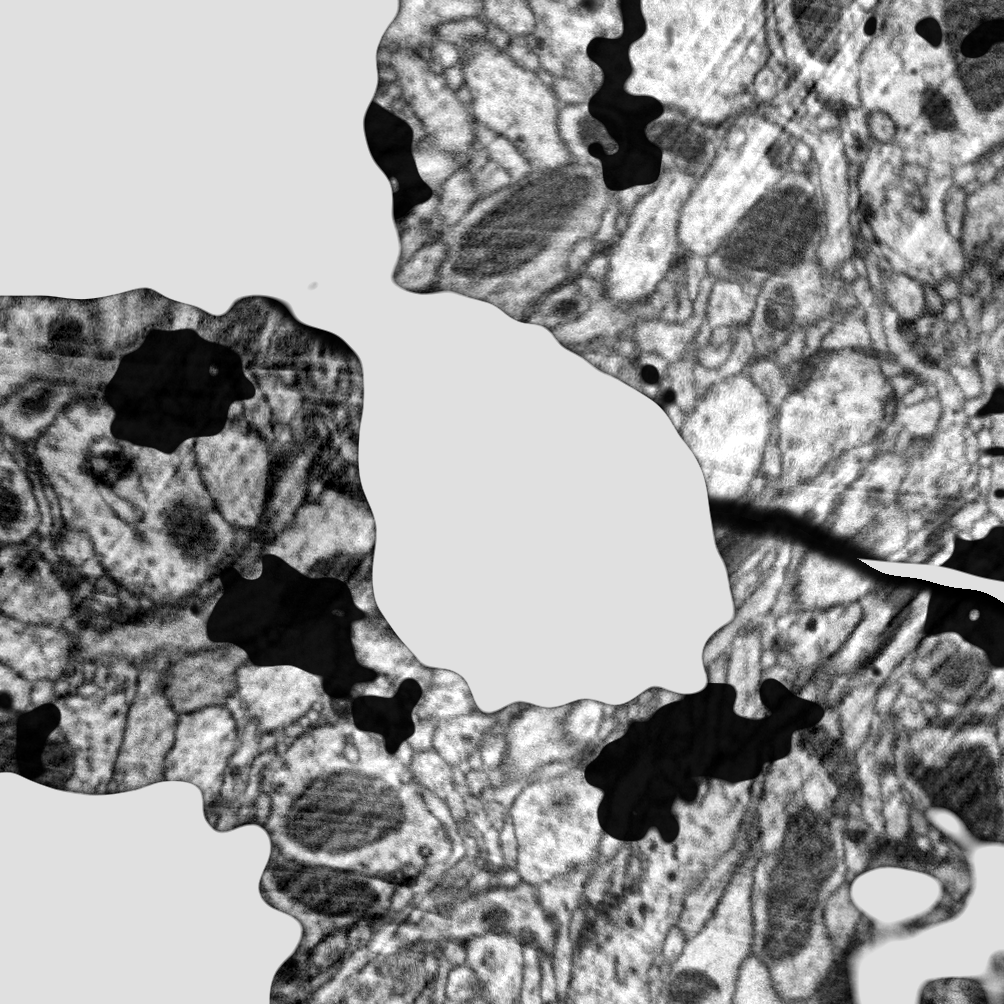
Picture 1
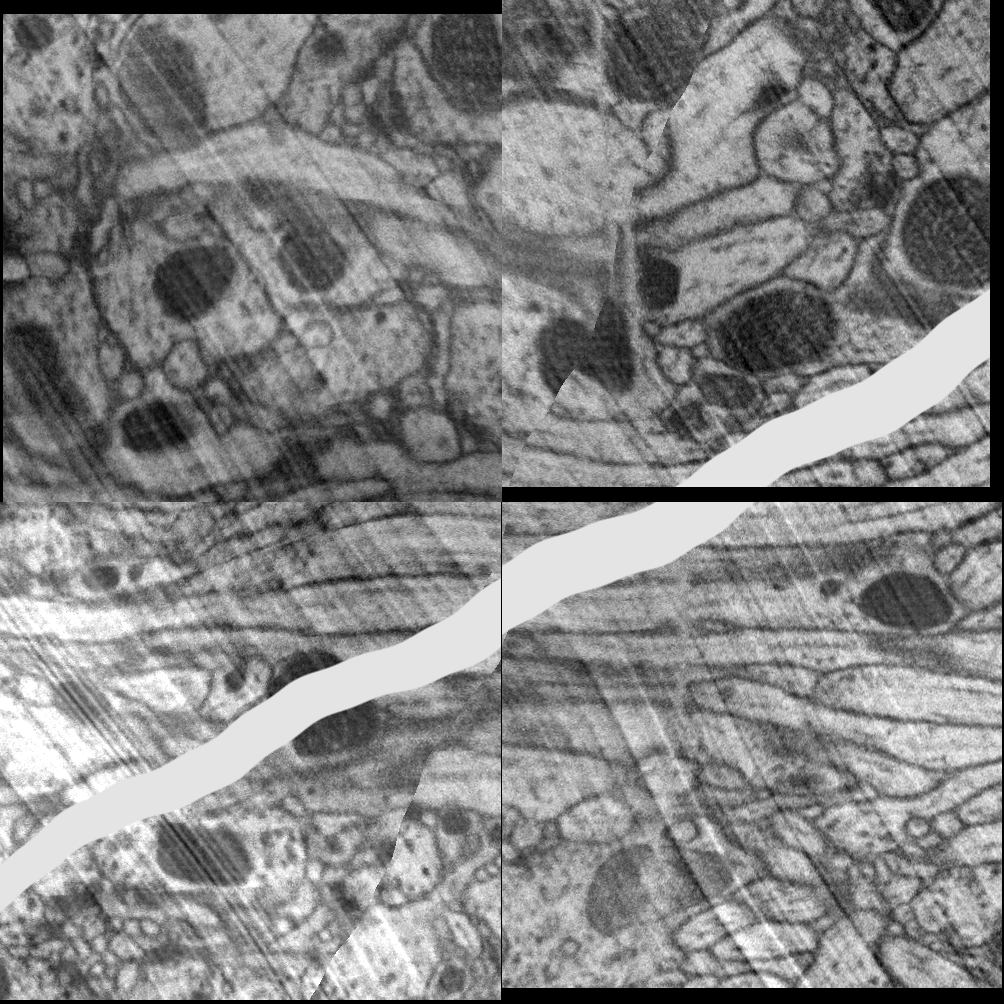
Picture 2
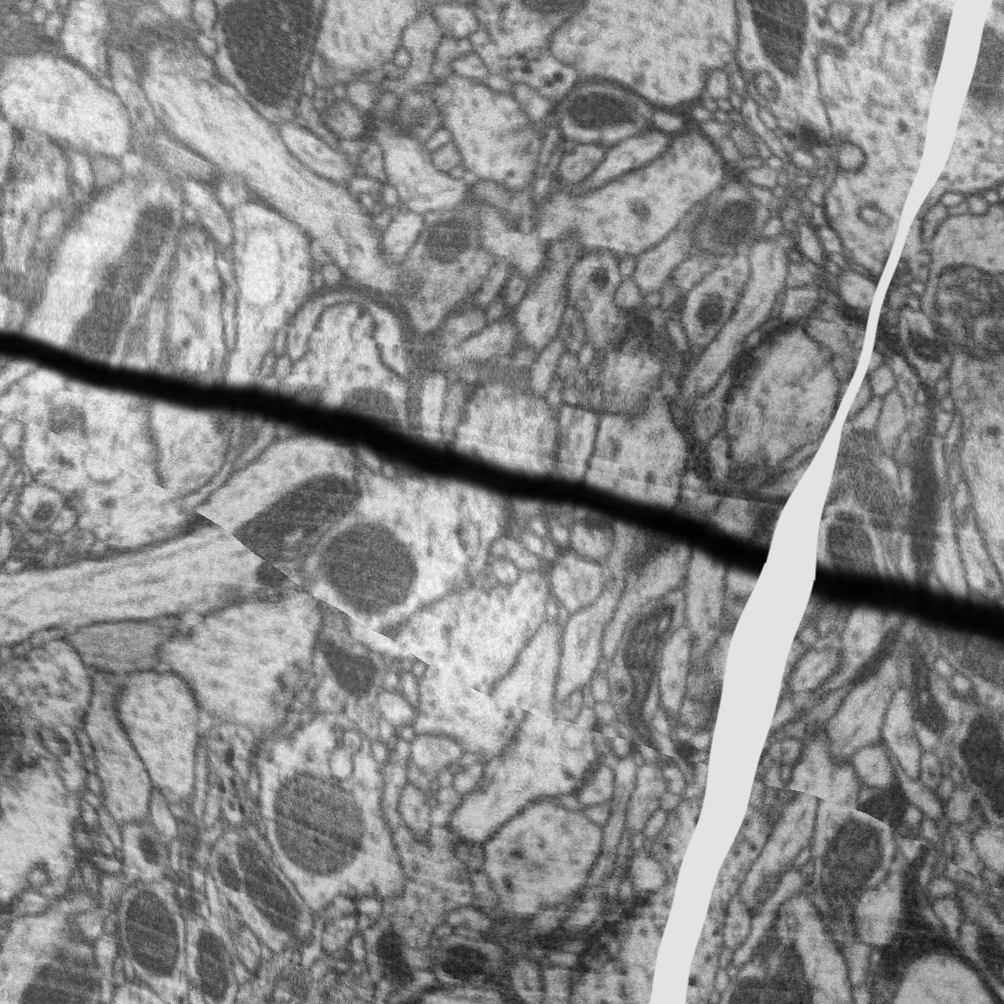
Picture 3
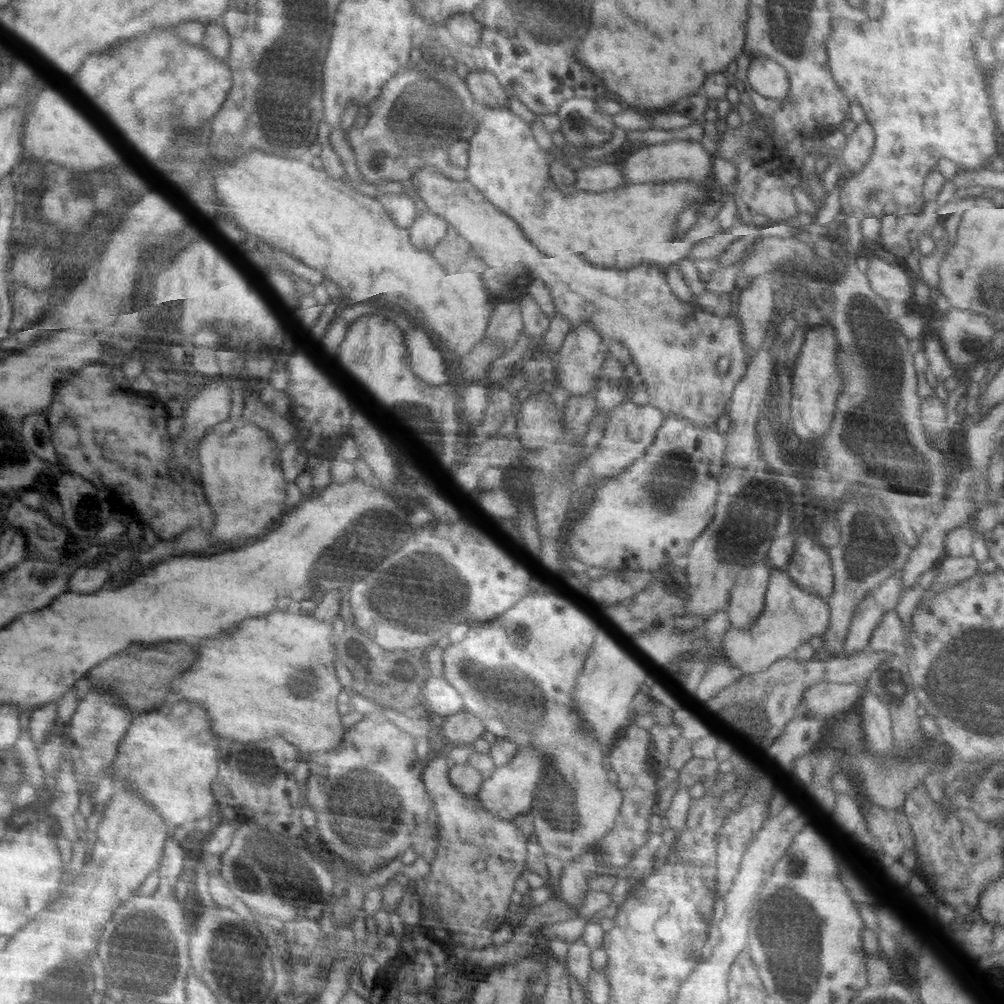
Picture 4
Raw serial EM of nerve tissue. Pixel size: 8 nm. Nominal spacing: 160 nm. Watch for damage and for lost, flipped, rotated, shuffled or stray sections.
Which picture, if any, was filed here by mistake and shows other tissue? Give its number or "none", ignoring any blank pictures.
2

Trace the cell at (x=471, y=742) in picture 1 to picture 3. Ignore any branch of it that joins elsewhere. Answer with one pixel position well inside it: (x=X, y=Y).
(x=434, y=754)

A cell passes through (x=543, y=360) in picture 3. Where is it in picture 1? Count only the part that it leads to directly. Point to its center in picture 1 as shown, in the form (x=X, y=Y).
(x=654, y=336)

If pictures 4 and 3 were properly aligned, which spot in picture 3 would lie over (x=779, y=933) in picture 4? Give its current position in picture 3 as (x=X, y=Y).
(x=777, y=974)

